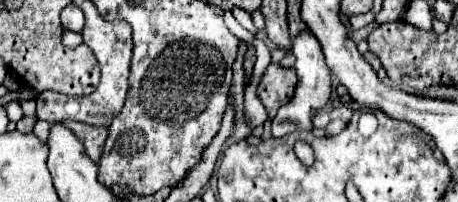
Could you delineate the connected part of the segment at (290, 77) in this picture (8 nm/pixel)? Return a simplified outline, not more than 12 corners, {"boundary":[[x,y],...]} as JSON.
{"boundary":[[266,67],[258,97],[276,111],[292,99],[296,71]]}

